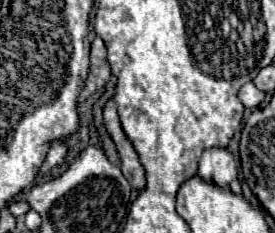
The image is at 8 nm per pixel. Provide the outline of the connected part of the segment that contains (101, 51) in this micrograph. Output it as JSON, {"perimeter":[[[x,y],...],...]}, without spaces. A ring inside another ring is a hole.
{"perimeter":[[[94,37],[92,51],[90,51],[90,75],[86,79],[84,91],[80,95],[80,101],[84,103],[98,87],[102,87],[110,79],[110,67],[106,59],[106,47],[100,37]]]}

